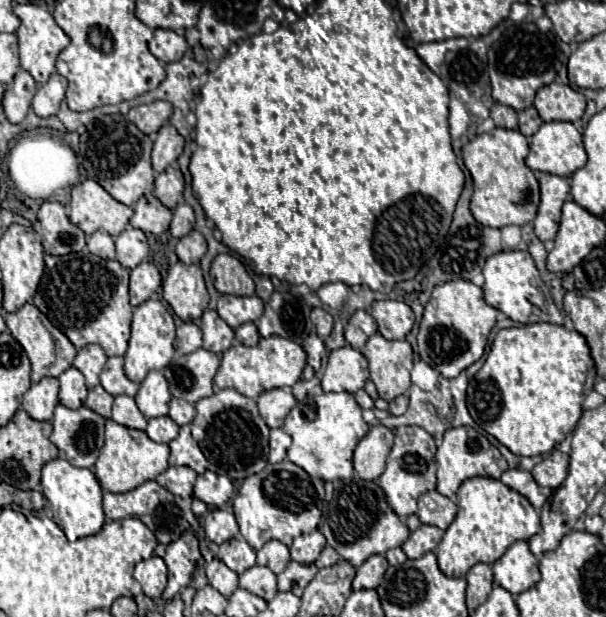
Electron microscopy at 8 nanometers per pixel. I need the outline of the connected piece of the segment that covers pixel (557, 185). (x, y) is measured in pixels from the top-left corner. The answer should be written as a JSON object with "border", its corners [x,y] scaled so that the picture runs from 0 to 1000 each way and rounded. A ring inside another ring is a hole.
{"border":[[[884,280],[891,297],[891,332],[881,361],[884,384],[891,391],[904,391],[917,384],[921,361],[924,361],[924,339],[931,326],[941,319],[941,297],[934,287],[911,284],[911,280]]]}

